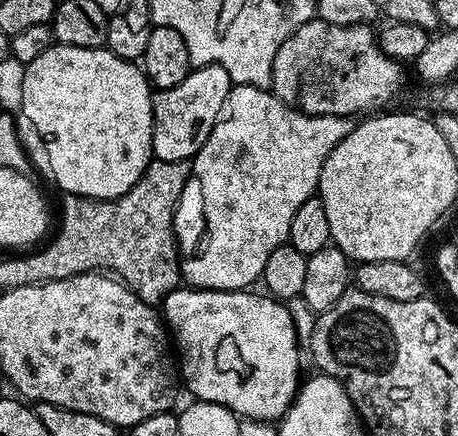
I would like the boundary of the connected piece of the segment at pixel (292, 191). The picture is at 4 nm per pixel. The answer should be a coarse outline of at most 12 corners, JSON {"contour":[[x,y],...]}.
{"contour":[[232,87],[184,285],[252,287],[354,130]]}

